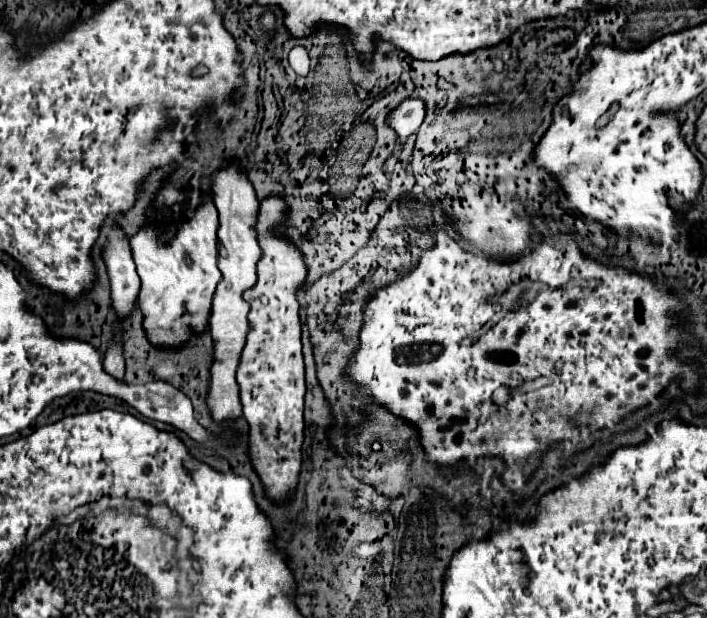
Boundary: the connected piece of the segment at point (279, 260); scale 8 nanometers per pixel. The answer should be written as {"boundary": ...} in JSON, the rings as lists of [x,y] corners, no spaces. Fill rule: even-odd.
{"boundary":[[[265,198],[265,202],[259,200],[255,232],[263,258],[257,264],[257,284],[249,290],[249,294],[245,294],[251,302],[251,328],[237,368],[243,416],[251,426],[249,456],[267,488],[269,498],[273,500],[285,500],[293,494],[301,468],[303,444],[305,366],[301,356],[301,306],[297,292],[305,286],[307,264],[305,254],[301,254],[299,246],[291,238],[275,234],[275,228],[281,228],[287,216],[289,204],[285,198]]]}

